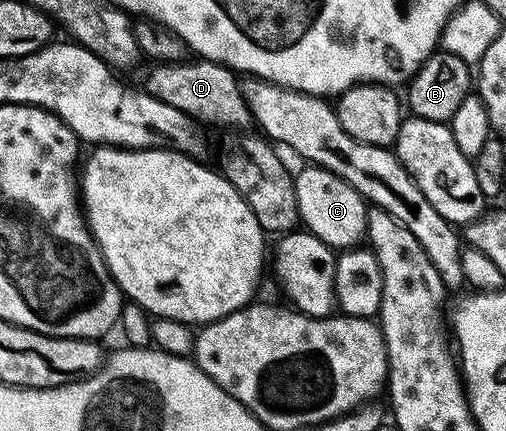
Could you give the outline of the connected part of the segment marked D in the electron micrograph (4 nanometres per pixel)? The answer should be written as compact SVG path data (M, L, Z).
M184 59L159 63L154 68L155 70L147 77L145 89L157 100L177 107L196 122L208 121L211 125L231 125L227 127L247 127L252 124L253 118L239 90L236 74L226 65L206 59Z

